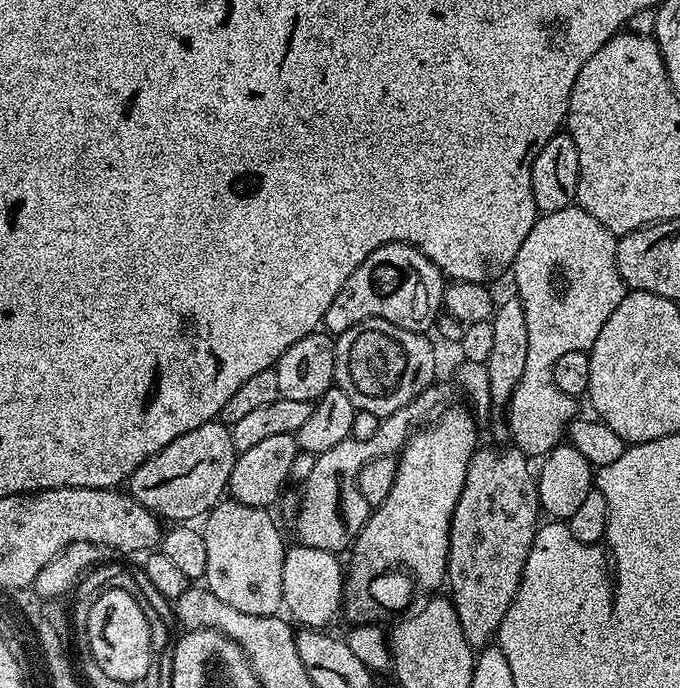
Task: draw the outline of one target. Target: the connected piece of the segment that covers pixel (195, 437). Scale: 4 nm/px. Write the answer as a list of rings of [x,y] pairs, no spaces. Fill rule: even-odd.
[[[219,419],[198,426],[198,430],[190,430],[182,434],[182,438],[174,438],[170,446],[154,453],[138,470],[134,470],[126,481],[126,491],[139,504],[146,506],[164,522],[192,522],[195,516],[203,517],[205,513],[216,507],[225,495],[230,482],[230,470],[234,470],[237,450],[232,441],[232,430],[229,425],[220,423]]]

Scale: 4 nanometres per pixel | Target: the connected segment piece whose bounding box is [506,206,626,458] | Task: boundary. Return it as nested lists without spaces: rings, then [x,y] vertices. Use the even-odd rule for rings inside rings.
[[[573,206],[537,215],[530,234],[526,234],[526,242],[518,246],[510,277],[520,291],[517,292],[518,298],[526,310],[530,350],[526,353],[526,370],[522,373],[522,382],[518,382],[512,403],[506,408],[506,423],[511,443],[529,458],[544,458],[553,452],[556,445],[565,439],[568,424],[578,416],[577,397],[562,394],[562,390],[554,386],[554,362],[558,362],[558,358],[562,358],[562,354],[567,354],[569,350],[591,350],[594,338],[598,338],[602,326],[606,326],[606,318],[618,310],[618,302],[622,302],[626,295],[624,280],[618,274],[616,265],[616,241],[617,237],[606,230],[598,218],[591,216],[584,208]]]

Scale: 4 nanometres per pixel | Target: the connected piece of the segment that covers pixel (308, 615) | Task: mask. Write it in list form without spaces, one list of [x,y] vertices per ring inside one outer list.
[[[294,544],[285,549],[282,566],[282,594],[285,611],[289,617],[301,627],[320,630],[338,612],[343,601],[346,587],[344,568],[340,566],[339,557],[316,547]]]

